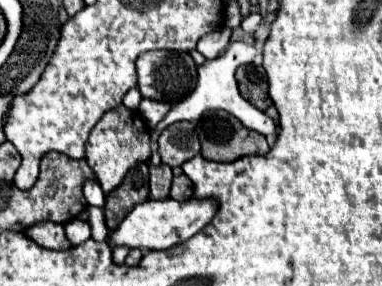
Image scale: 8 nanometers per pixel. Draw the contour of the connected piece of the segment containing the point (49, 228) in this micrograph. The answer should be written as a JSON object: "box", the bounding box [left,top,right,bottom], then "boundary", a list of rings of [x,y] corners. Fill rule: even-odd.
{"box":[23,222,71,250],"boundary":[[[55,222],[33,224],[33,228],[25,228],[23,234],[33,238],[37,244],[41,244],[41,246],[45,246],[49,250],[67,250],[67,248],[71,248],[63,226],[55,224]]]}

